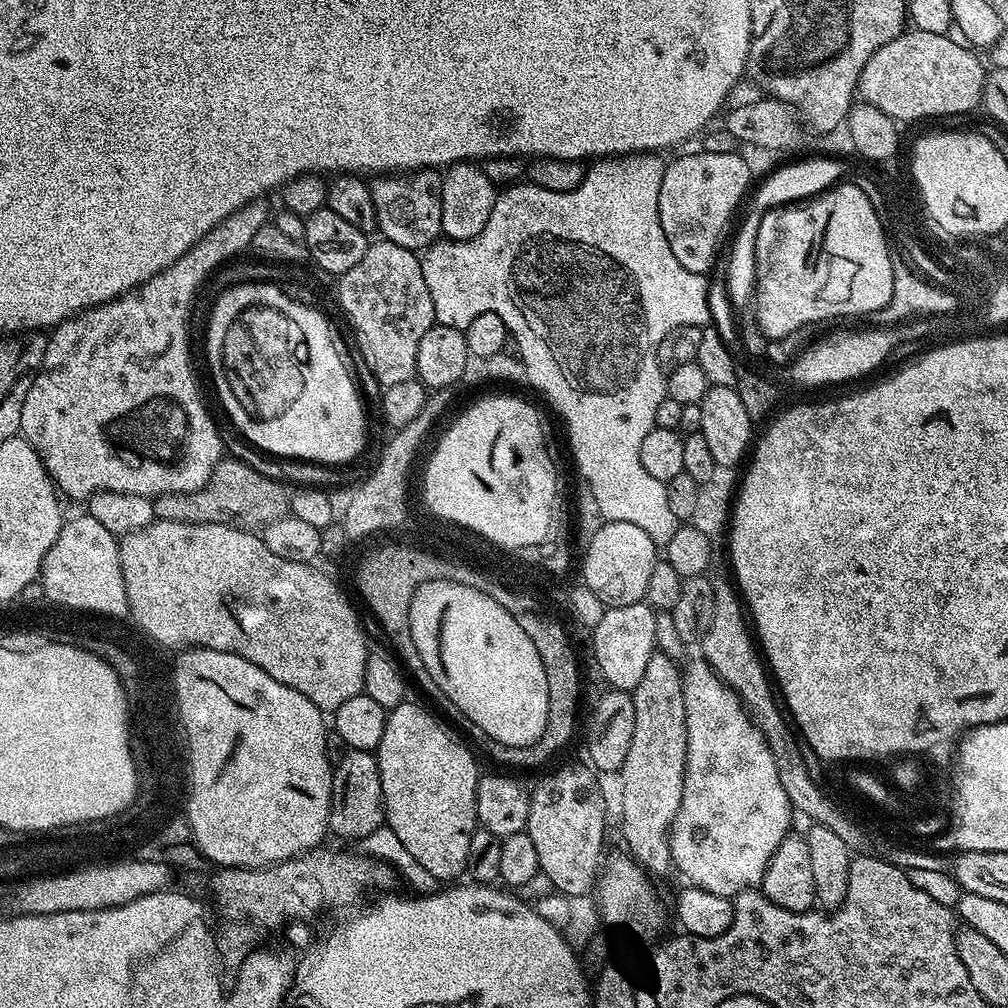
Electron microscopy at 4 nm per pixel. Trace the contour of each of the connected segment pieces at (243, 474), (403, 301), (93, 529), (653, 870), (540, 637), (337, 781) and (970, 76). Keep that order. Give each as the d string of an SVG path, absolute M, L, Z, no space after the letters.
M233 458L221 459L212 471L212 476L202 486L193 492L186 494L166 494L157 496L152 500L152 509L157 520L169 520L170 522L190 522L191 524L225 524L231 528L243 528L245 530L260 530L265 524L274 522L278 518L289 515L289 489L280 480L272 480L264 476L258 470L252 469L248 463Z
M380 238L369 243L366 254L356 265L350 266L344 275L339 277L340 308L348 315L348 324L356 335L356 344L360 347L360 356L368 367L368 372L380 383L381 389L395 386L397 382L417 379L418 345L426 330L436 323L434 302L430 298L430 289L426 287L426 278L422 278L421 257L406 246Z
M87 514L67 521L61 528L54 546L46 550L38 579L45 587L47 599L62 608L76 608L103 616L129 615L126 584L122 578L120 540L102 522Z
M657 650L646 664L645 673L642 674L642 679L638 682L638 686L632 690L632 701L634 702L634 733L631 738L629 753L626 754L626 759L622 768L618 773L618 778L622 780L622 820L620 828L625 842L628 844L627 851L633 856L640 867L651 875L662 874L672 866L672 850L671 850L671 829L674 818L677 816L678 810L681 808L682 790L685 788L685 762L686 762L686 746L688 739L686 738L686 720L685 720L685 694L683 686L683 673L679 665L672 660L668 655L664 655Z
M535 611L523 613L520 625L526 634L530 634L530 642L538 650L538 654L544 663L544 669L548 675L548 693L550 694L550 710L546 730L538 742L521 748L508 748L493 740L488 740L486 746L488 752L500 764L513 764L514 767L528 768L531 764L544 764L555 752L560 752L568 744L568 739L576 732L576 715L580 712L580 664L576 661L576 652L564 633L560 624L540 616Z
M349 750L342 762L335 764L332 770L332 805L328 811L328 831L333 837L336 835L344 840L359 842L385 824L382 778L375 755Z
M913 28L905 29L891 39L885 46L880 47L866 62L860 75L858 96L861 101L882 110L891 120L928 120L931 116L960 116L971 108L979 109L984 99L984 78L986 67L979 60L973 49L963 43L952 40L951 35L940 35L918 31Z

